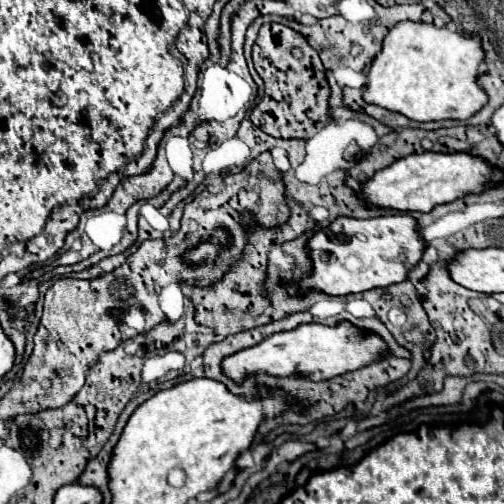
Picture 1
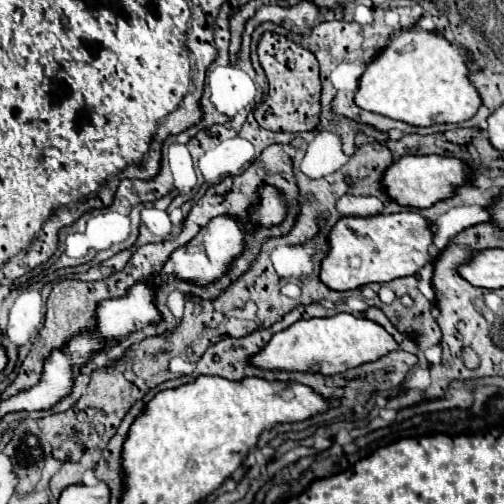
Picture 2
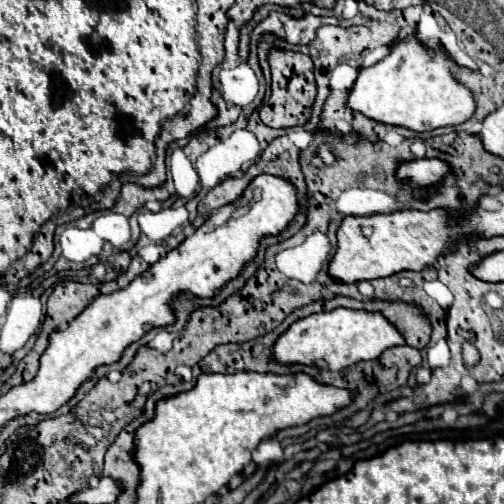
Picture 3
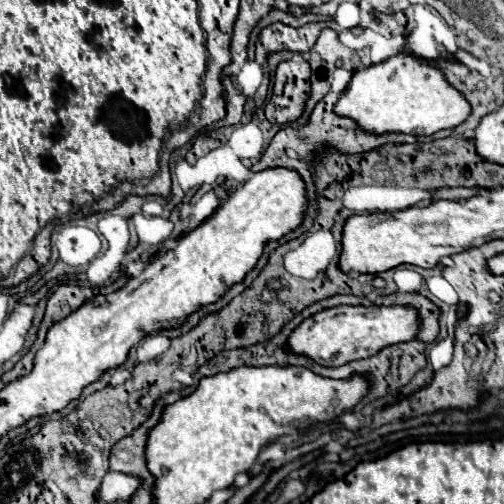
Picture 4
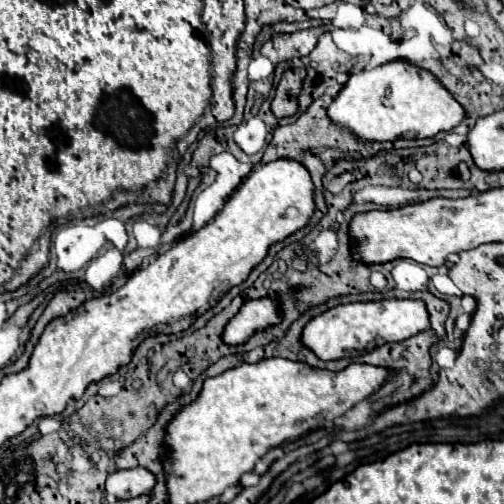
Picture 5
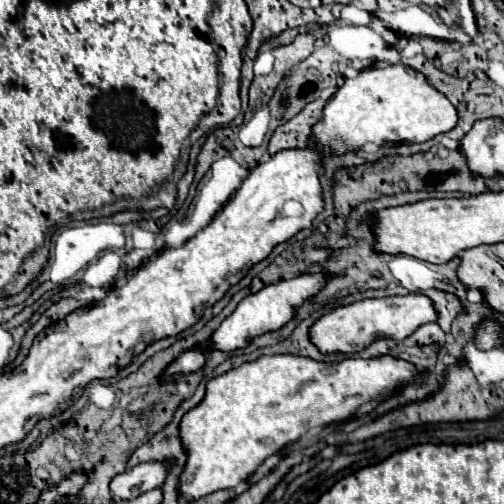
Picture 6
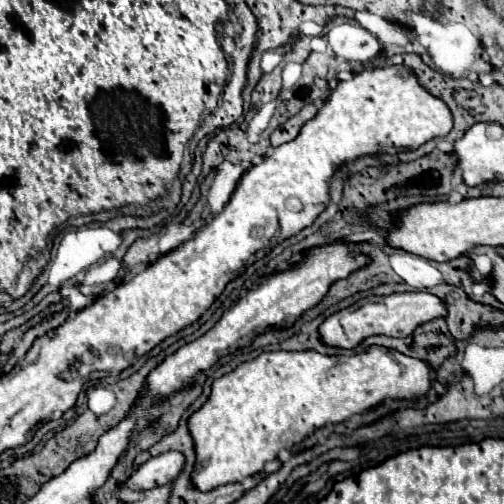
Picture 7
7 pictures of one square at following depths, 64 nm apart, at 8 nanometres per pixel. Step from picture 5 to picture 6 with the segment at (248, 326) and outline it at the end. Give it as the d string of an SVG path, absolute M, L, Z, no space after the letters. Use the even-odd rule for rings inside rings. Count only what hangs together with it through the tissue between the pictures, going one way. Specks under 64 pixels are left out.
M322 272L302 274L302 276L294 276L290 280L282 280L278 284L270 284L270 286L262 288L260 292L246 296L238 304L238 308L212 334L212 340L208 342L208 346L216 348L216 350L230 352L230 350L236 350L236 348L246 348L248 342L252 340L252 334L260 336L260 334L266 334L270 330L282 328L294 316L294 308L300 306L306 298L314 296L324 286L324 280L326 280L326 276Z

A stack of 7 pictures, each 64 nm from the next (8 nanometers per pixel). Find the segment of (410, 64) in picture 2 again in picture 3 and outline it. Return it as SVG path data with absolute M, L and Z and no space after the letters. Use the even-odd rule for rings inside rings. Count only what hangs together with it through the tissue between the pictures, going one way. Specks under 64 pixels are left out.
M416 36L394 42L388 56L374 66L360 70L350 90L348 106L372 120L416 132L434 130L438 126L458 126L474 114L476 100L472 92L452 76L454 66L458 64L444 46L430 48Z

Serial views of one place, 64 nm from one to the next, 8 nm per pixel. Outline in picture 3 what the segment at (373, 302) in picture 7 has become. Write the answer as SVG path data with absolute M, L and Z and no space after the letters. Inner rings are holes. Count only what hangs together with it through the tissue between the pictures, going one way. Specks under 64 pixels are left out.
M336 308L332 312L312 314L294 322L284 334L280 334L272 346L272 360L278 364L304 364L320 370L340 372L362 360L376 360L384 350L404 344L404 338L392 324L380 314Z

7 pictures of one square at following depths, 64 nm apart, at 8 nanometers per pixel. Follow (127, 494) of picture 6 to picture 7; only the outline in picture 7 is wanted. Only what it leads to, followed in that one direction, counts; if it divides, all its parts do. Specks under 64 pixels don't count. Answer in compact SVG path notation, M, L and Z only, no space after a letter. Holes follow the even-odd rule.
M164 452L148 462L140 464L132 476L120 484L120 490L150 490L162 484L170 484L184 466L184 456L180 452Z

